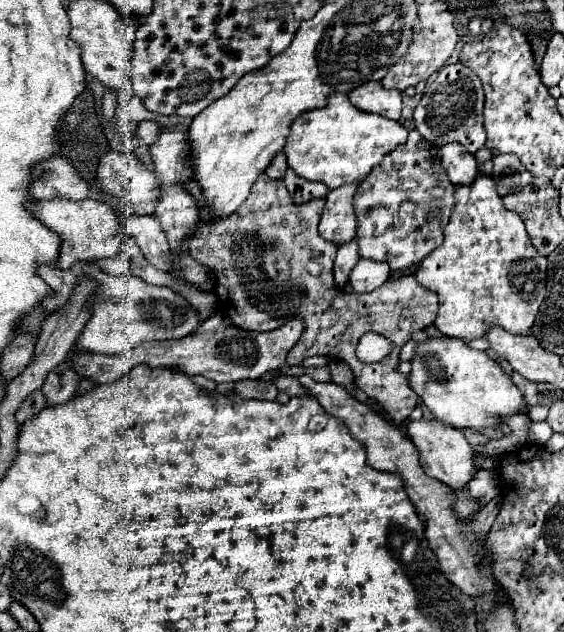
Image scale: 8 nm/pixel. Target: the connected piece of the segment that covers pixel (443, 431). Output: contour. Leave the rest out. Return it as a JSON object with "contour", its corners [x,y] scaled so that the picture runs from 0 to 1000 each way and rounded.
{"contour":[[[745,663],[745,666],[723,669],[723,688],[727,688],[730,701],[745,714],[745,733],[748,733],[748,742],[755,745],[755,752],[784,761],[787,767],[794,767],[805,777],[823,774],[833,764],[833,758],[844,748],[840,710],[826,698],[826,691],[823,691],[823,685],[816,679],[794,676],[794,672],[780,669],[777,663],[762,663],[762,666]]]}

